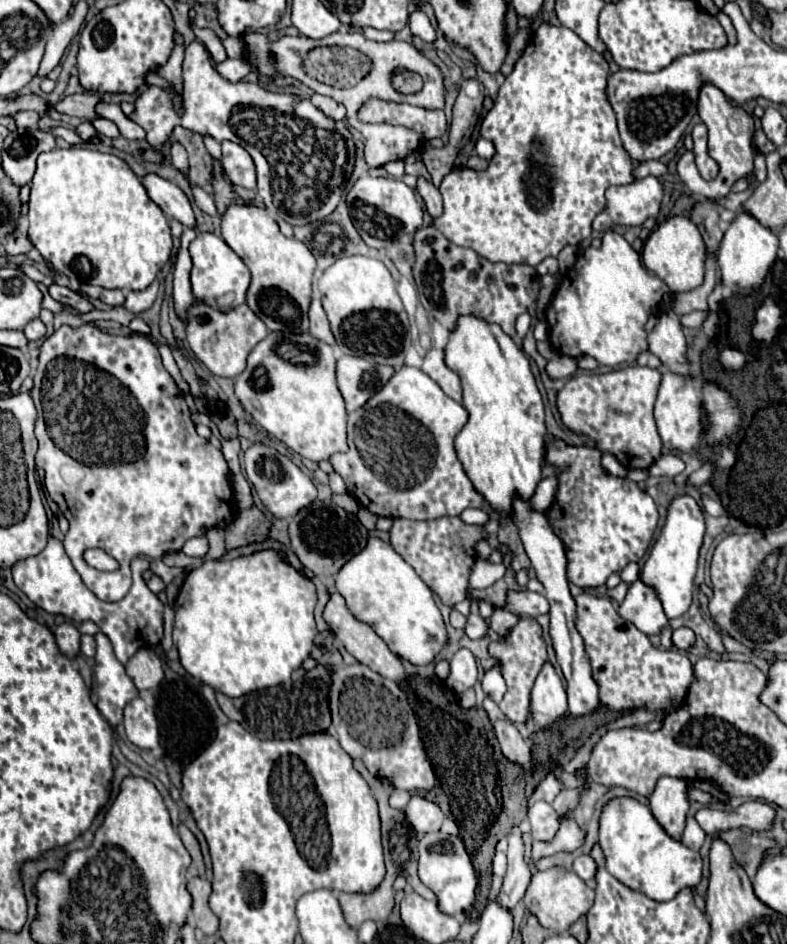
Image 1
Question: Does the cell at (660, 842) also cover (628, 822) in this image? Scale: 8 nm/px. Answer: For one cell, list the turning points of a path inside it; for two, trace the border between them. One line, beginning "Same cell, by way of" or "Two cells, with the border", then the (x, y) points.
Same cell, by way of (645, 829)

